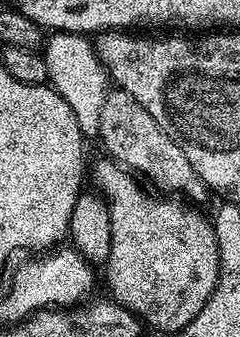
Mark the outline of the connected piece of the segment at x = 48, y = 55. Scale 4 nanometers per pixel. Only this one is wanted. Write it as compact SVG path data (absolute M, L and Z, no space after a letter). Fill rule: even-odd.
M50 32L45 37L41 53L48 66L46 79L49 87L56 89L60 98L68 102L72 114L76 114L76 122L80 126L83 137L97 137L100 110L106 101L107 92L111 91L112 84L108 79L106 67L94 52L93 43L85 35L77 32Z

